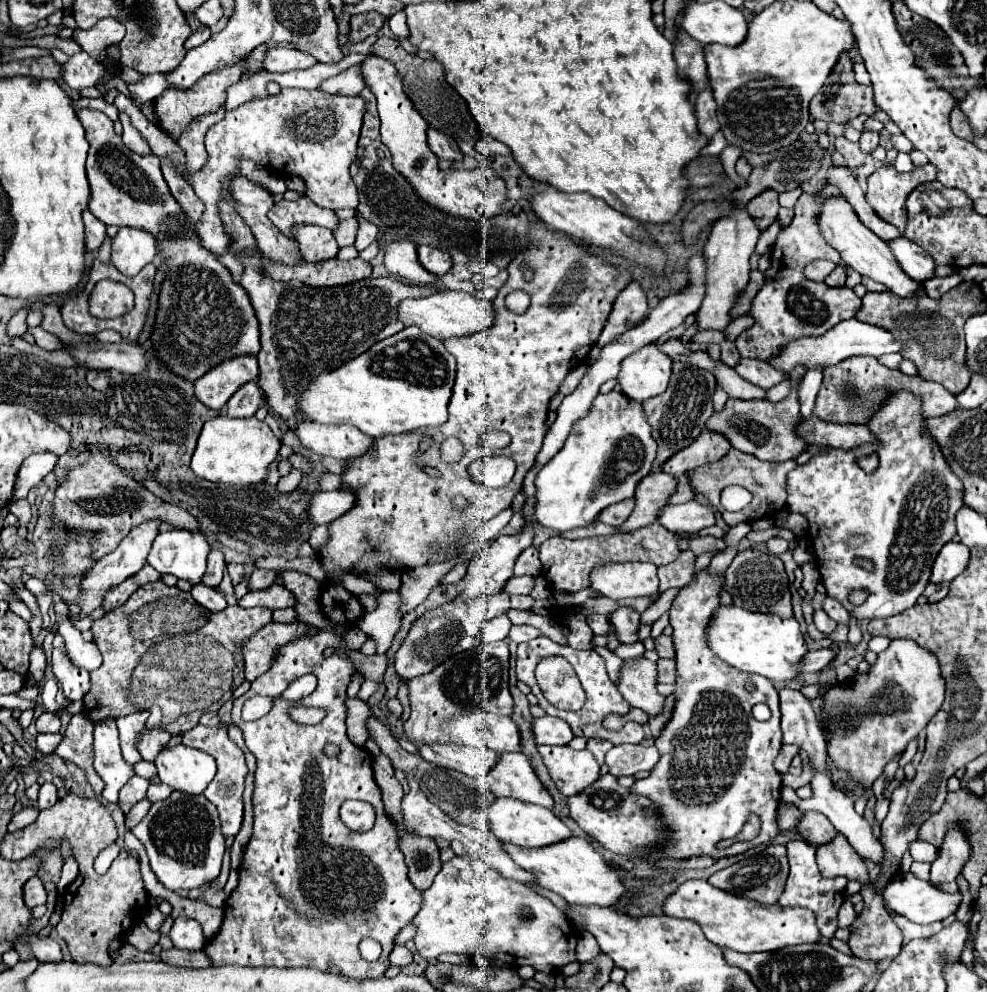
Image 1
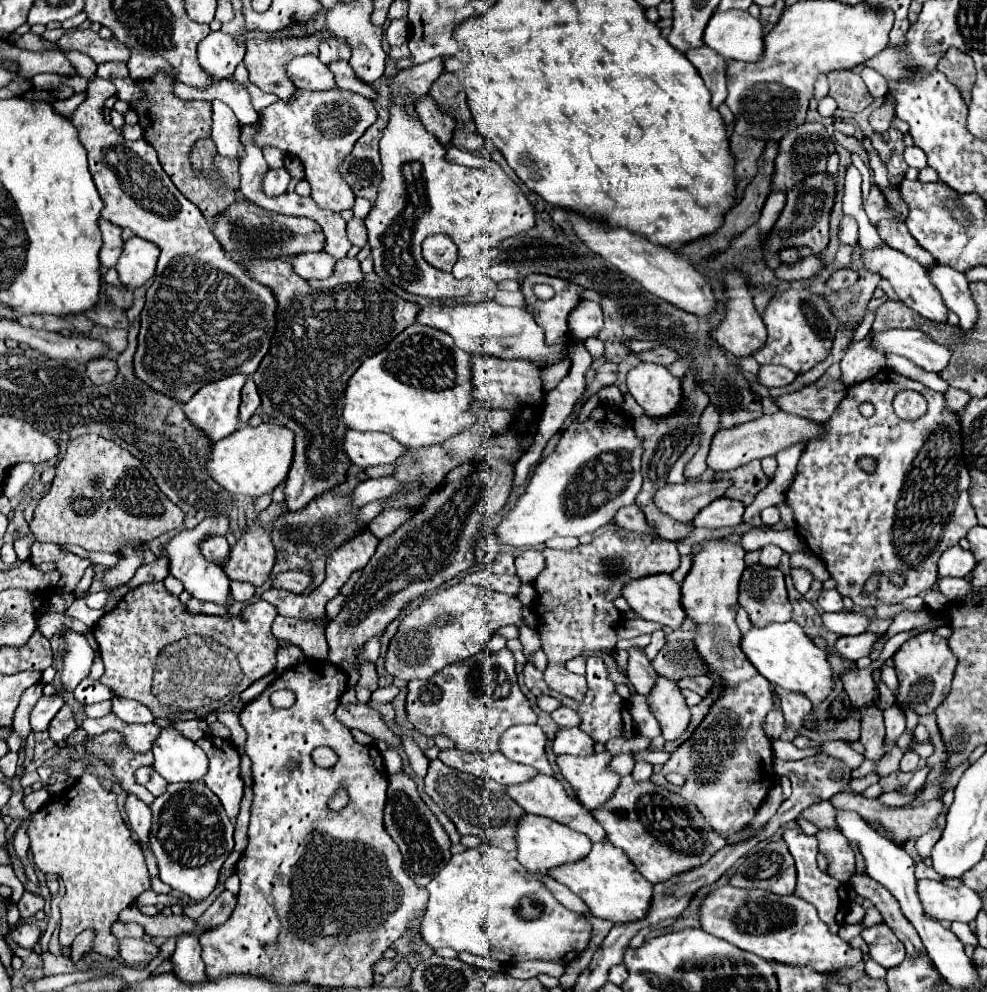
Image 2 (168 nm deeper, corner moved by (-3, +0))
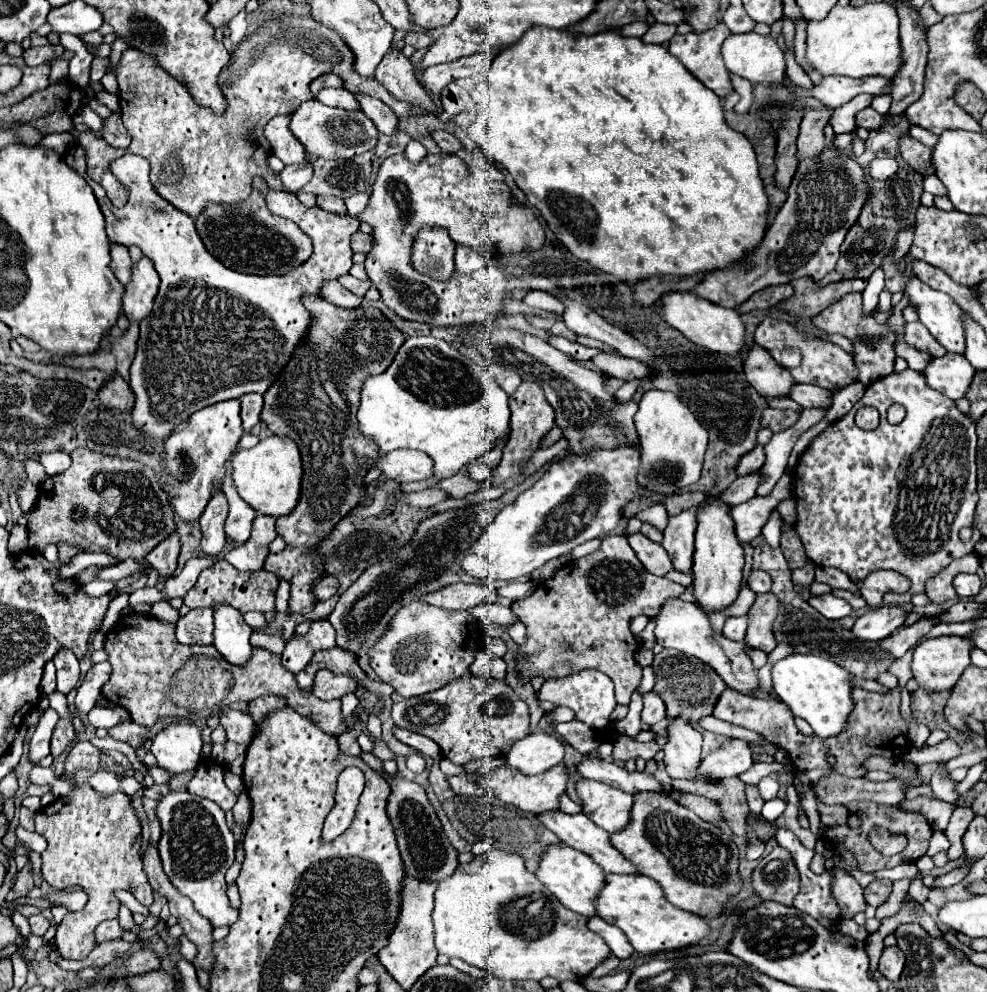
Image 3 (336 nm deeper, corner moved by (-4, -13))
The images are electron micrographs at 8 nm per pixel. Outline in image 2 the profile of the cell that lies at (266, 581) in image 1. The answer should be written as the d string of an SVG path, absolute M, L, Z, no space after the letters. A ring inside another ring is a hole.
M288 571L288 573L280 573L274 579L274 587L282 587L288 589L292 593L304 593L306 587L312 585L312 575L304 573L304 571Z

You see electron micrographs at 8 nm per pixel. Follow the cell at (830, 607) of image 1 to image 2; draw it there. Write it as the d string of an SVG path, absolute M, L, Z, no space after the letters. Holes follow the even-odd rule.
M836 589L834 591L822 591L818 597L818 603L824 611L842 611L844 609L842 595Z

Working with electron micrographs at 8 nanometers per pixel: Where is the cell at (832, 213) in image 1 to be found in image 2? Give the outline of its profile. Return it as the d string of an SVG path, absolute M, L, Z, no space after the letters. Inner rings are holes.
M878 247L874 251L864 251L862 257L864 257L864 265L870 271L880 273L882 279L888 279L892 283L900 301L906 303L910 309L914 309L922 317L926 317L930 321L936 321L936 323L946 323L948 321L948 307L944 305L944 301L940 297L940 291L936 289L936 285L928 277L928 271L924 267L920 267L920 263L916 263L912 257L900 255L900 251L892 251L890 247Z

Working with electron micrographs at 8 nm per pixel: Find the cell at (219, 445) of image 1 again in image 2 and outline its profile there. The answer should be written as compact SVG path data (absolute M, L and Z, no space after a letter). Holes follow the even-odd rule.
M262 423L258 427L240 427L230 437L210 447L210 459L206 463L208 473L230 493L242 493L260 497L272 493L286 481L294 455L294 433L282 425Z

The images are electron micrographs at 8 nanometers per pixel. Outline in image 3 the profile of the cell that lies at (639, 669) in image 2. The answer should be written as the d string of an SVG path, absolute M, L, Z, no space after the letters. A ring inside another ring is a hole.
M647 692L643 696L643 712L641 712L641 720L647 726L653 726L655 722L665 718L665 702L661 700L661 696L655 696L655 692Z

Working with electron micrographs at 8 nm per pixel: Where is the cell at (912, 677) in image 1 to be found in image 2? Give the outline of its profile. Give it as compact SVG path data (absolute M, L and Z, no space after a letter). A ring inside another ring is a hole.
M926 631L926 633L918 633L912 639L908 639L892 657L896 663L896 673L900 679L900 695L898 701L908 703L908 707L912 707L918 715L926 715L932 713L948 695L950 691L950 683L954 677L954 669L958 665L956 655L952 653L952 649L948 647L948 639Z

